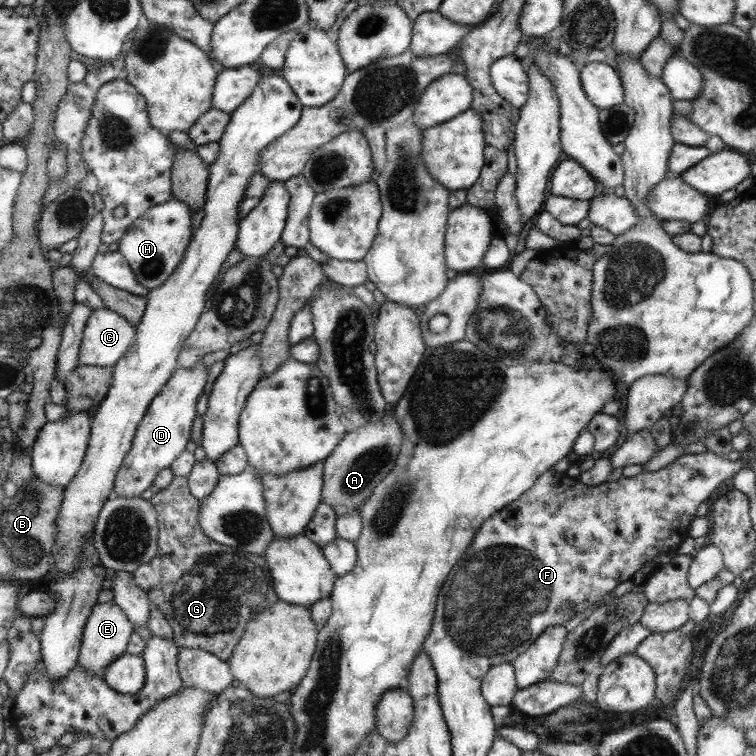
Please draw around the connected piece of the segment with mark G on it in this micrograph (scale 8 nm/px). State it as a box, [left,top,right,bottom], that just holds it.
[131,476,281,661]

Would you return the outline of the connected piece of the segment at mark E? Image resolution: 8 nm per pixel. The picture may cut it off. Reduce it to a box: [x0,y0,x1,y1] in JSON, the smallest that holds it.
[79,601,132,676]

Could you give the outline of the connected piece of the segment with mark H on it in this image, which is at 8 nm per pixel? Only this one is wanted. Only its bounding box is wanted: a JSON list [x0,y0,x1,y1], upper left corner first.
[118,198,195,293]

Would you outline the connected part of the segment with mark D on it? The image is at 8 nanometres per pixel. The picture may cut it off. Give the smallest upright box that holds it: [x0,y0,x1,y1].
[113,360,206,498]

